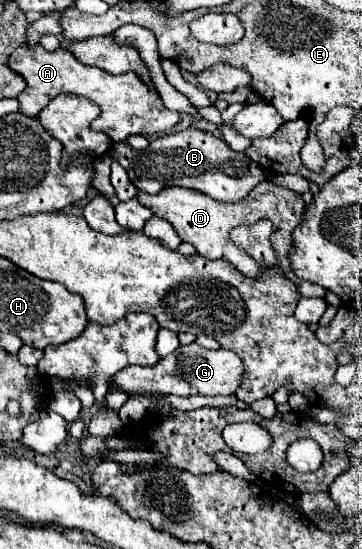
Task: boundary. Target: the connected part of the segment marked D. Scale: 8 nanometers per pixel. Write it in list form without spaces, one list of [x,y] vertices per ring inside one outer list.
[[[264,180],[248,194],[248,198],[244,198],[236,204],[222,204],[222,202],[218,202],[218,200],[206,196],[206,194],[200,194],[196,190],[188,190],[188,188],[178,188],[178,186],[164,188],[156,196],[138,192],[138,200],[140,200],[142,206],[150,208],[156,216],[168,220],[174,226],[174,230],[178,232],[178,236],[182,238],[182,242],[190,242],[198,250],[200,256],[204,256],[204,258],[224,258],[230,264],[234,264],[248,278],[260,278],[262,276],[262,264],[256,262],[250,254],[246,254],[242,248],[238,248],[230,240],[230,230],[236,228],[236,226],[254,224],[262,218],[276,218],[276,258],[278,258],[278,264],[280,264],[280,270],[282,270],[284,278],[292,280],[298,286],[300,296],[324,298],[324,294],[326,294],[324,288],[320,288],[316,284],[296,280],[296,276],[292,276],[292,270],[290,270],[290,264],[288,264],[288,248],[290,248],[290,242],[292,242],[292,230],[300,224],[300,218],[304,214],[304,200],[298,192],[276,186],[270,180]]]

